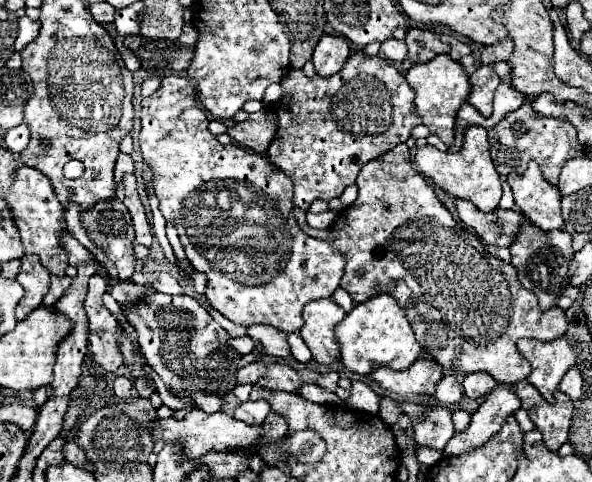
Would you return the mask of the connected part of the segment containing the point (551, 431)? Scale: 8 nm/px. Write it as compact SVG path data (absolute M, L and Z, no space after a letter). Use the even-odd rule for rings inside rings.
M531 384L515 386L515 394L521 400L521 408L527 410L537 430L541 430L545 446L551 452L557 452L567 442L567 432L574 410L573 402L563 394L563 402L549 404Z

